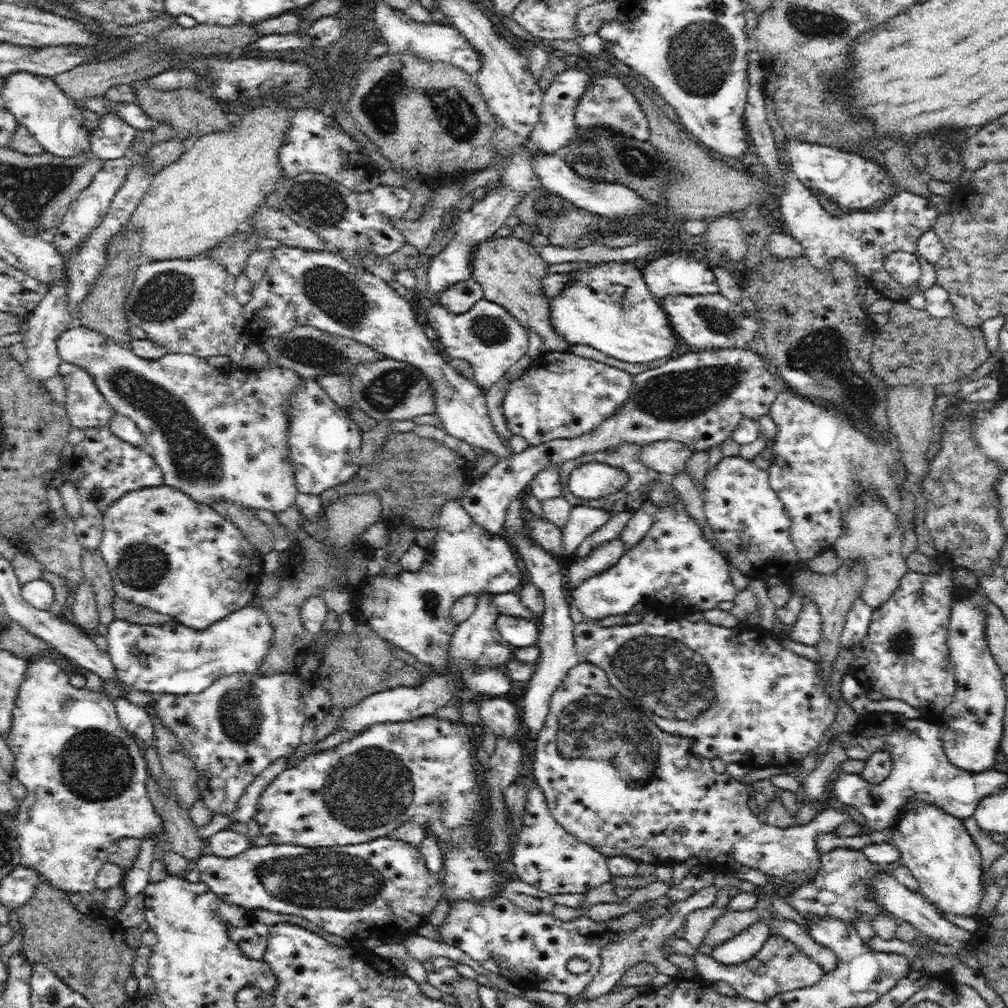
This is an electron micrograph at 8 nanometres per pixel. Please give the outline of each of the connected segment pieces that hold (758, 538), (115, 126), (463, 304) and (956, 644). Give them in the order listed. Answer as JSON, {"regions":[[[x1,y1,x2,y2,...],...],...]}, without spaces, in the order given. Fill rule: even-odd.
{"regions":[[[740,455,723,457,706,475,704,486,704,515,729,562,751,578,766,580,770,576,779,575,782,582,790,585,792,578,800,570,804,570,806,564,798,560,798,549,794,549,790,539,791,519,784,509,784,503,770,487,767,470,756,467,752,460,744,459]],[[115,112,99,115,99,127,90,134,90,150,102,161,124,157,133,145,135,129]],[[474,279,458,282,456,285,452,285,450,288,442,291,443,294,437,301,456,315,471,310,474,304,483,298,482,287]],[[962,597,962,600,954,598,951,604,947,645,949,646,950,658,954,663,957,689,953,701,942,712,939,733,941,734,943,750,950,763,972,773,983,773,985,770,997,767,996,754,999,752,1003,736,1006,695,1004,674,998,668,998,663,992,657,992,653,986,644,984,613,982,613,980,607,976,607,970,600,972,600,972,597]]]}

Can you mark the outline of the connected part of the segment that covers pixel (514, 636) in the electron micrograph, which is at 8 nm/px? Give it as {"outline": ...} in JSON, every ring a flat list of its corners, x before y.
{"outline":[[499,614,496,626,502,638,515,647,530,646,539,639,537,620]]}

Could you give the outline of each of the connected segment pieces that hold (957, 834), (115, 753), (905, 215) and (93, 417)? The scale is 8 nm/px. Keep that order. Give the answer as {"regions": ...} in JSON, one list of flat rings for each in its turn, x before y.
{"regions":[[[908,802,906,806,902,806,902,812,891,827,891,833,890,842,898,848,902,864,909,868,912,876,918,881,919,890,930,902,933,902,937,910,946,914,976,918,985,893,982,885,985,878,980,867,983,861,962,820,929,802]],[[34,656,32,660,28,658,28,668,24,674,24,680,18,688,14,709,12,710,11,732,7,734,5,740,10,750,13,751,16,763,14,763,15,777,22,782,27,789,27,796,18,805,19,813,16,817,16,840,19,843,21,855,21,865,28,869,34,869,40,873,40,878,45,882,66,892,90,892,96,888,98,871,109,862,108,849,114,841,124,837,143,839,150,835,157,840,158,835,164,834,163,822,156,814,152,801,146,789,146,780,149,778,150,770,144,758,143,747,134,736,126,731,118,719,118,714,113,703,106,693,89,690,86,687,76,688,70,684,68,674,63,668,54,662,49,656]],[[751,47,748,52,748,102,746,102,746,126,750,132,750,138,756,146,757,156,762,164,760,171,775,185,783,188,784,193,779,198,780,211,787,233,789,233,806,251,805,257,818,271,827,270,827,267,835,260,842,259,846,263,856,265,856,271,864,277,868,285,880,293,881,297,891,299,893,302,908,302,913,294,912,287,902,287,893,280,884,269,884,260,888,254,903,251,917,255,918,238,931,230,938,218,938,210,928,197,900,190,890,197,882,206,862,211,841,211,833,215,824,209,818,202,818,198,802,182,791,169,791,165,782,162,778,154,774,134,770,126,766,124,768,116,764,112,766,102,762,98,762,78,766,76,765,65,762,57]],[[63,365,59,370,66,388,66,409,70,426,86,429,110,424,116,413,98,391,94,378,84,368]]]}

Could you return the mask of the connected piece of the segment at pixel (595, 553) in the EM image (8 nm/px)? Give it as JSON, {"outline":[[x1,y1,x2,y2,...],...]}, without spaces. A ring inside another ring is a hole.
{"outline":[[616,537,608,542,604,541,598,545,598,548,590,551,590,554,577,558,577,561,573,562,565,571,568,582,572,584,571,588,578,586,582,580,614,566,625,551,624,542]]}

